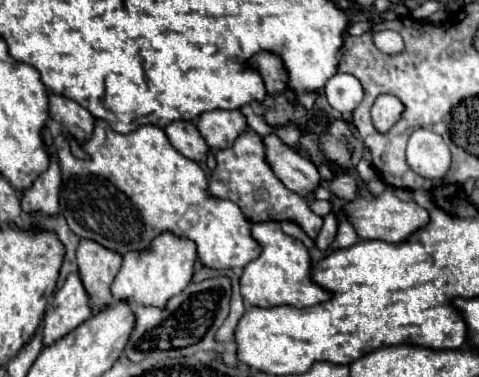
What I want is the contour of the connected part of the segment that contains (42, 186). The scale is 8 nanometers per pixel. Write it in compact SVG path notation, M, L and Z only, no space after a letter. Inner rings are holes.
M50 153L50 167L22 193L24 211L42 211L46 215L58 213L58 191L60 191L60 165Z

